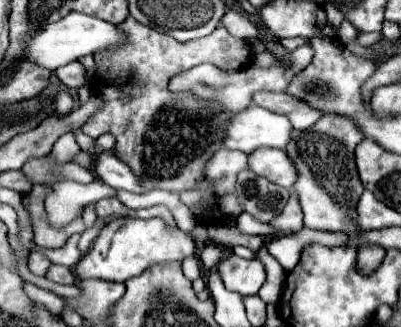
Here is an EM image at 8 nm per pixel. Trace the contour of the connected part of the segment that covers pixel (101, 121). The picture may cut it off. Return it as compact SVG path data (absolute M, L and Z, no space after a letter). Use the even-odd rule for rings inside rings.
M127 16L127 20L123 24L119 24L119 30L123 30L123 36L125 36L123 46L111 46L111 50L101 50L95 56L95 62L99 66L107 68L107 76L101 80L101 84L97 88L99 94L103 96L105 104L95 114L95 118L91 118L83 126L83 132L87 136L101 136L101 134L113 132L113 136L115 136L113 150L115 150L117 158L131 168L131 172L139 178L143 188L147 188L147 190L161 188L161 190L169 190L169 192L191 190L203 178L205 162L221 148L223 126L225 126L227 118L231 116L231 112L219 112L219 114L209 112L213 108L199 102L191 94L171 94L167 90L167 84L175 74L179 74L187 68L193 68L197 64L203 64L203 62L215 64L221 70L239 70L249 64L251 54L245 50L245 42L231 38L229 32L221 24L209 36L191 40L185 44L177 42L175 38L171 38L167 34L161 34L161 32L149 28L149 26L135 22L131 16Z

